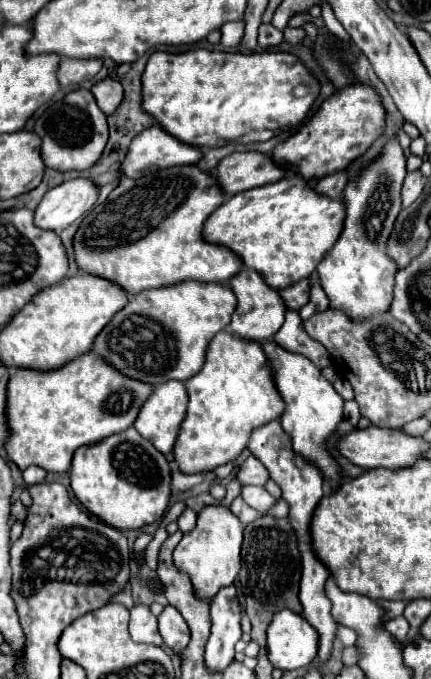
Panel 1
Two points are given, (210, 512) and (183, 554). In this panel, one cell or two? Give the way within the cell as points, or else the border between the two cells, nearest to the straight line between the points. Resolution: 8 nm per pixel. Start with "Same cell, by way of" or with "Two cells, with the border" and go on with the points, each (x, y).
Same cell, by way of (208, 556)

